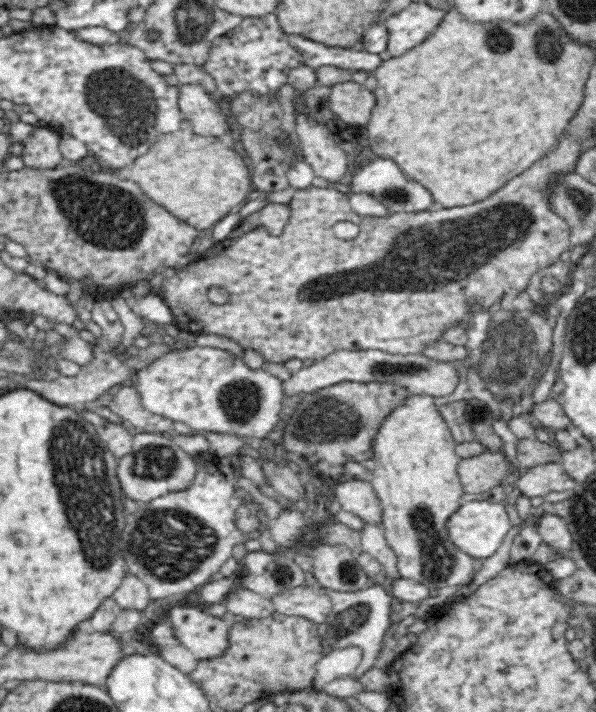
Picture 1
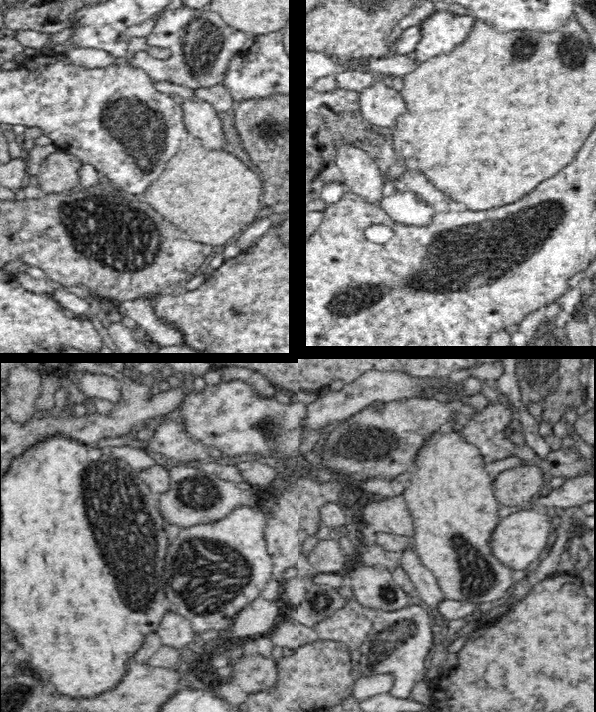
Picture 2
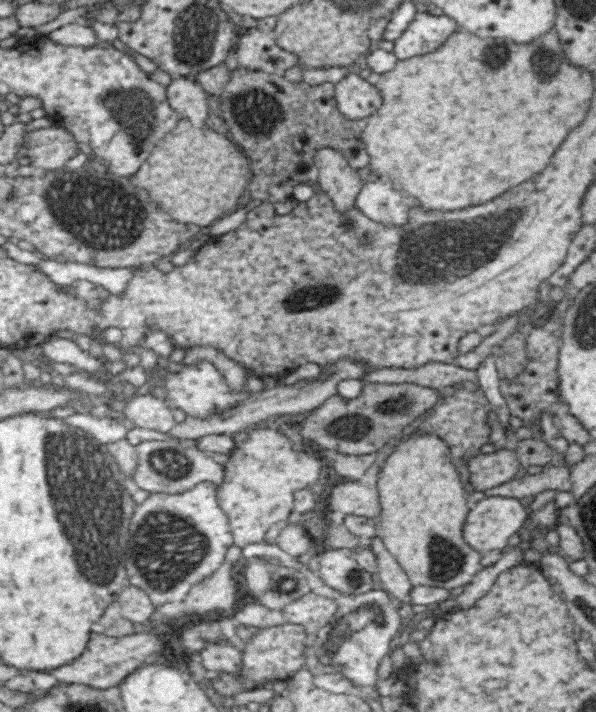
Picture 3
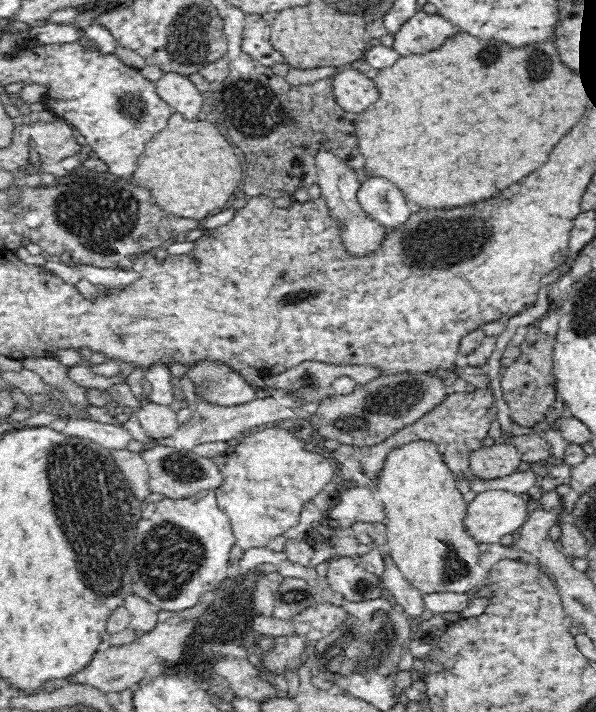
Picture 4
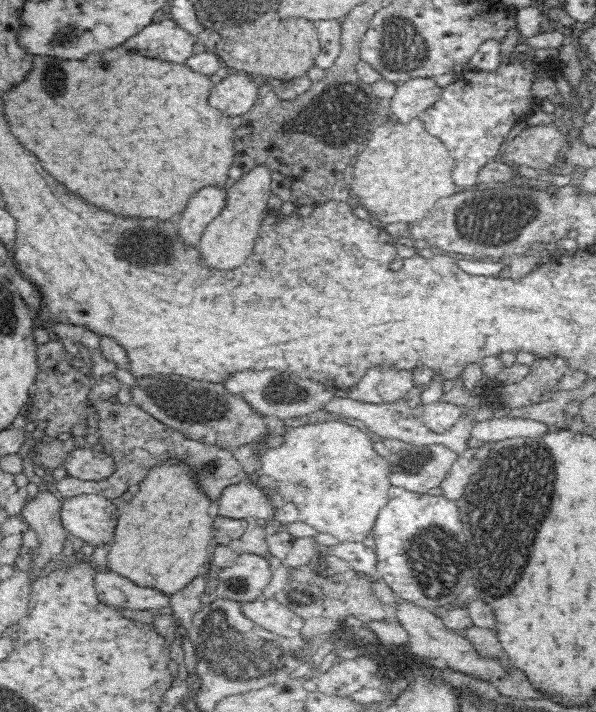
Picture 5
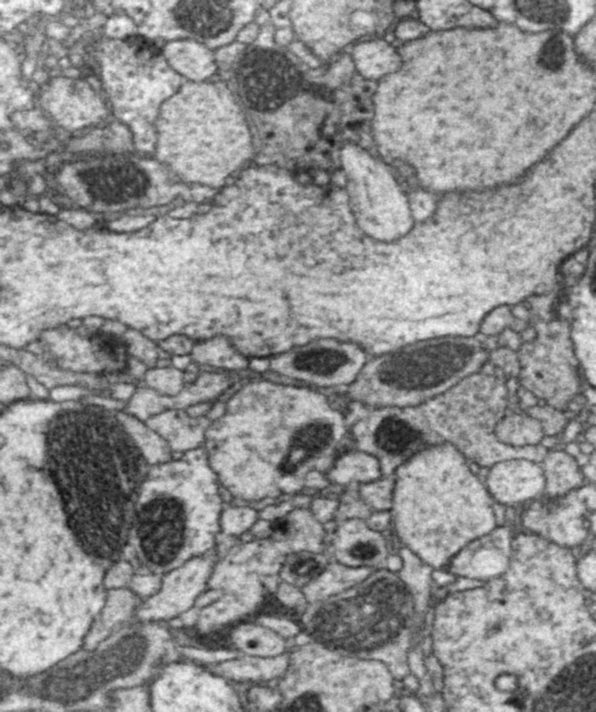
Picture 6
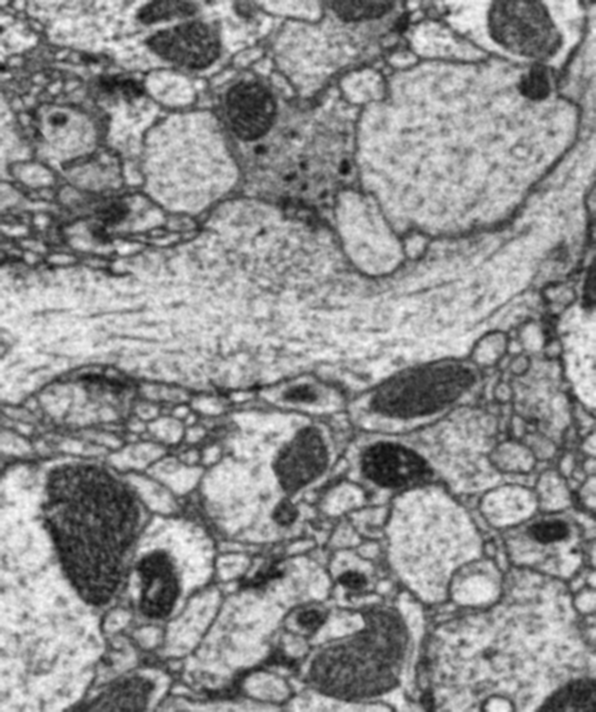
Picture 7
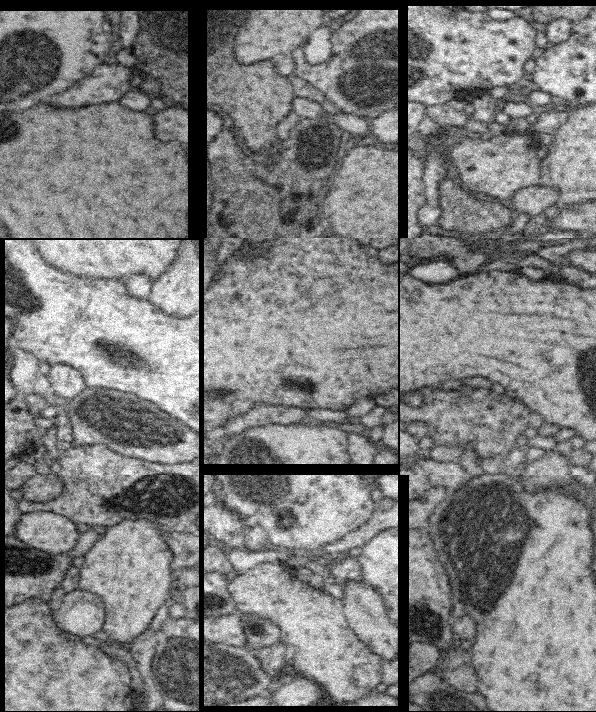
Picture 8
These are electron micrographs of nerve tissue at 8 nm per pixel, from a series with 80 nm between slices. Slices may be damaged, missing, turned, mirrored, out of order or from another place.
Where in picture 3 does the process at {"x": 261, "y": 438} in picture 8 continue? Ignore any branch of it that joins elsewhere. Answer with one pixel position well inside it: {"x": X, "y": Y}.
{"x": 264, "y": 472}

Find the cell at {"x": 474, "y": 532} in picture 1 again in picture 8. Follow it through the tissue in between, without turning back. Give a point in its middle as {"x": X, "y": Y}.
{"x": 51, "y": 534}

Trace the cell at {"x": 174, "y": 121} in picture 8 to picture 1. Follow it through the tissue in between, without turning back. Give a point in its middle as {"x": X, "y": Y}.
{"x": 353, "y": 102}

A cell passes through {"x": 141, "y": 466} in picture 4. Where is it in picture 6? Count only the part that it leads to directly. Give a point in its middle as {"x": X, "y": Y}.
{"x": 152, "y": 446}

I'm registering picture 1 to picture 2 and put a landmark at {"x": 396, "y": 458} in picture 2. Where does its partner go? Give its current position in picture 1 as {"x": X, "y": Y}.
{"x": 365, "y": 440}

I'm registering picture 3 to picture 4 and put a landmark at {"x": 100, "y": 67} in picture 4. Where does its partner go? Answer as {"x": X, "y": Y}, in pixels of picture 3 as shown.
{"x": 105, "y": 72}

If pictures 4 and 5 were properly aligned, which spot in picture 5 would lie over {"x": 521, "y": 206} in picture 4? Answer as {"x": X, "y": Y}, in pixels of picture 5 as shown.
{"x": 69, "y": 211}

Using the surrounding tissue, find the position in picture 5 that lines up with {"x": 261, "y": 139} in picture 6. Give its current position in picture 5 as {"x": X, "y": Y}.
{"x": 344, "y": 176}

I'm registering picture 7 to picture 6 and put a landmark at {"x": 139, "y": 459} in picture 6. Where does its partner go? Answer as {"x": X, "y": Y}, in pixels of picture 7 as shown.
{"x": 138, "y": 506}

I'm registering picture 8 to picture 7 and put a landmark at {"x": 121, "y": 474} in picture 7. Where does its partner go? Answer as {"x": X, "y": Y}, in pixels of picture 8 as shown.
{"x": 455, "y": 484}

